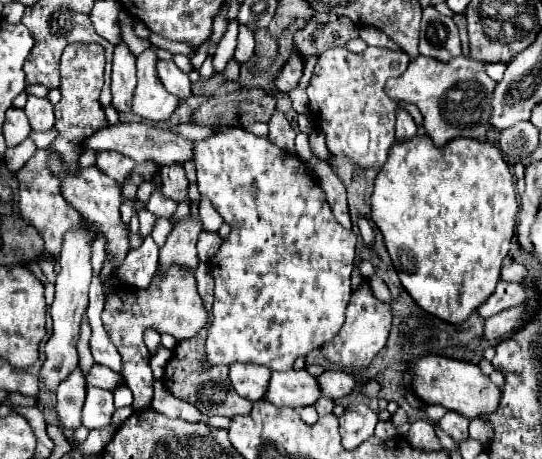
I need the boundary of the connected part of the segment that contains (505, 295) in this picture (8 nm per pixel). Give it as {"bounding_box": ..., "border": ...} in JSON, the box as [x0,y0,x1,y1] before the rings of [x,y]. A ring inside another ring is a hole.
{"bounding_box":[477,281,525,319],"border":[[[499,281],[497,283],[497,289],[495,293],[477,309],[477,313],[487,319],[491,315],[497,315],[499,311],[503,309],[509,309],[509,307],[515,307],[515,305],[521,305],[525,301],[525,287],[521,283],[507,283],[507,281]]]}

